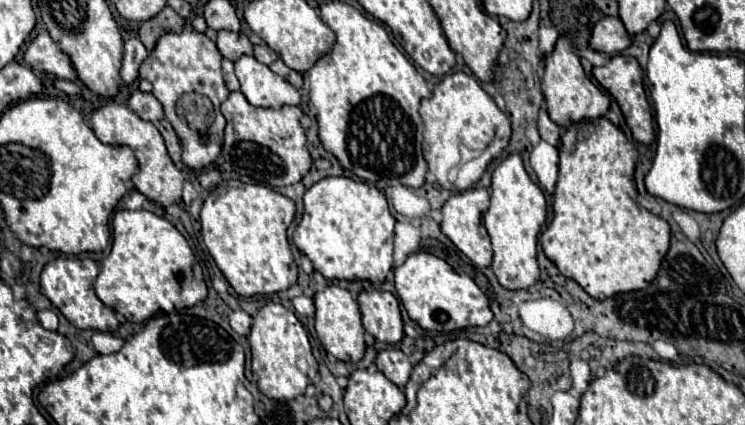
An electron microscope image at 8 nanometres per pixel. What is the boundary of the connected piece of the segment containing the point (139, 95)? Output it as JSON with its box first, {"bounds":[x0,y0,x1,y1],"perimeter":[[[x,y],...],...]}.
{"bounds":[129,90,163,122],"perimeter":[[[135,90],[133,96],[129,98],[129,106],[143,120],[159,122],[163,118],[163,106],[159,104],[159,100],[153,94],[143,94],[143,92]]]}

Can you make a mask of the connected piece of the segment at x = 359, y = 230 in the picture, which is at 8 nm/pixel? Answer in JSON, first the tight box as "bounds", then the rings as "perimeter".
{"bounds":[293,176,393,288],"perimeter":[[[329,176],[313,184],[305,196],[303,220],[293,232],[295,246],[327,280],[367,280],[379,288],[393,268],[393,224],[385,196],[367,182]]]}

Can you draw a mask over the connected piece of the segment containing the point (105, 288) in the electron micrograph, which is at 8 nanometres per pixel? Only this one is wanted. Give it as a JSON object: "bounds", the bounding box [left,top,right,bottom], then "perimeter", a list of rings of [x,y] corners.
{"bounds":[93,210,207,322],"perimeter":[[[117,210],[113,214],[113,248],[111,254],[101,262],[101,270],[93,288],[97,298],[105,306],[113,308],[115,312],[121,312],[131,322],[149,320],[157,312],[173,312],[189,308],[207,298],[207,286],[203,282],[201,266],[197,264],[183,234],[177,232],[177,228],[165,218],[155,216],[153,212],[147,210],[135,210],[135,212]]]}

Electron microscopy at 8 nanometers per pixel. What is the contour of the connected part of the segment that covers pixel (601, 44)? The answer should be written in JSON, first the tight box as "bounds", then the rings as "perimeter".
{"bounds":[589,16,631,54],"perimeter":[[[613,16],[601,18],[593,26],[593,32],[591,32],[591,38],[589,38],[589,46],[593,50],[607,52],[607,54],[621,52],[629,44],[631,44],[631,40],[629,40],[629,34],[627,34],[623,22],[619,18],[613,18]]]}

